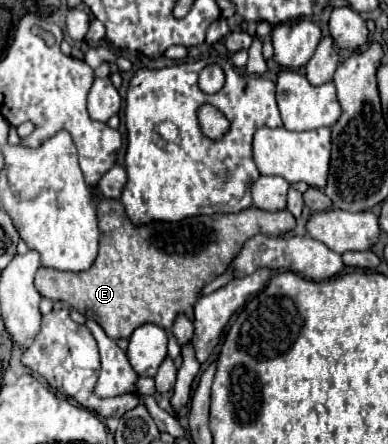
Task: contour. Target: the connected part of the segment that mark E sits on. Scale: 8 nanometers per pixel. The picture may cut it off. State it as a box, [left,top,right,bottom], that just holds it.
[35,199,295,339]

